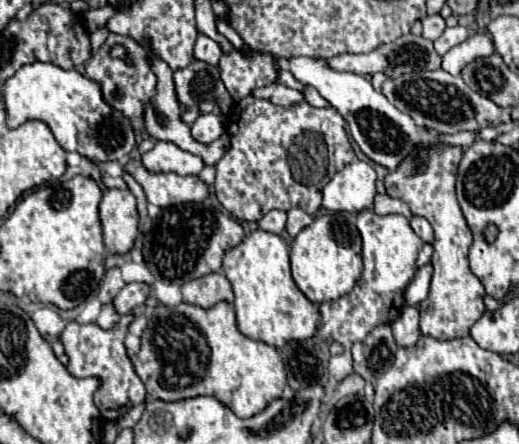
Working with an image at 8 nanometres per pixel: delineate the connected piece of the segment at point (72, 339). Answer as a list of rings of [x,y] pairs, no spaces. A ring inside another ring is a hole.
[[[122,315],[118,325],[114,325],[108,331],[100,331],[100,327],[94,323],[88,323],[88,325],[68,323],[64,333],[60,335],[60,341],[64,343],[66,355],[70,359],[66,367],[68,373],[74,377],[96,377],[100,381],[100,389],[94,395],[94,403],[100,415],[110,421],[118,421],[132,407],[146,401],[146,389],[140,377],[134,373],[134,367],[124,349],[124,335],[130,321],[132,321],[132,315]]]

